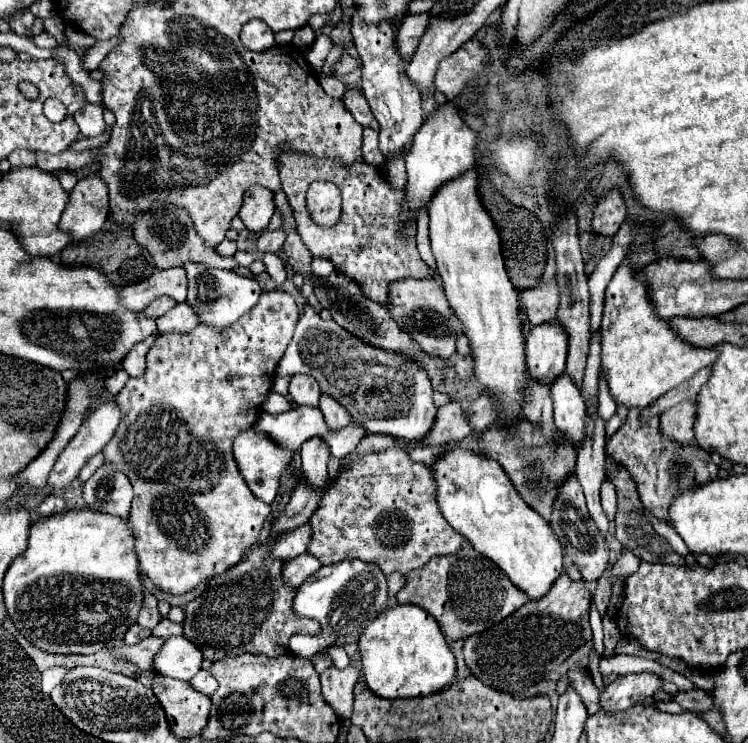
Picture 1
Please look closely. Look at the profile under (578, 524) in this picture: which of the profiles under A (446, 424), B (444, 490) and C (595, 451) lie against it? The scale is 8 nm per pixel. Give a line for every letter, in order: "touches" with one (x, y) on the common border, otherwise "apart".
A: apart
B: touches (557, 539)
C: touches (587, 507)

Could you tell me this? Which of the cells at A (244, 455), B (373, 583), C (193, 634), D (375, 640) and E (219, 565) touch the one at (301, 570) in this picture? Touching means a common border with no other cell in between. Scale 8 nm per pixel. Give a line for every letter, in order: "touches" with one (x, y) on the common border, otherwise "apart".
A: apart
B: touches (308, 576)
C: touches (283, 581)
D: apart
E: apart

